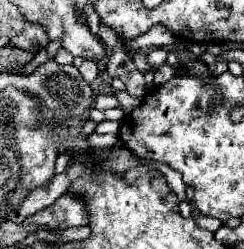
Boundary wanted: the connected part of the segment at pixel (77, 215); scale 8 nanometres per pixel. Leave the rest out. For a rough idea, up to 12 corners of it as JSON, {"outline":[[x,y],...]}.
{"outline":[[63,194],[53,206],[25,218],[59,230],[85,226],[89,218],[77,196]]}

